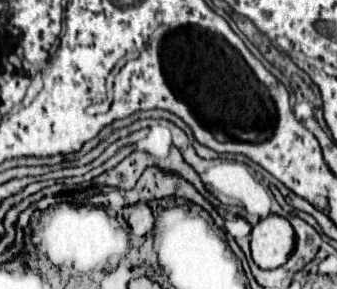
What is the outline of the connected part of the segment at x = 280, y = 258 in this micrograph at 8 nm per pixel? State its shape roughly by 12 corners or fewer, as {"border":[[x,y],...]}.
{"border":[[269,215],[251,231],[251,255],[261,269],[285,265],[295,231]]}

